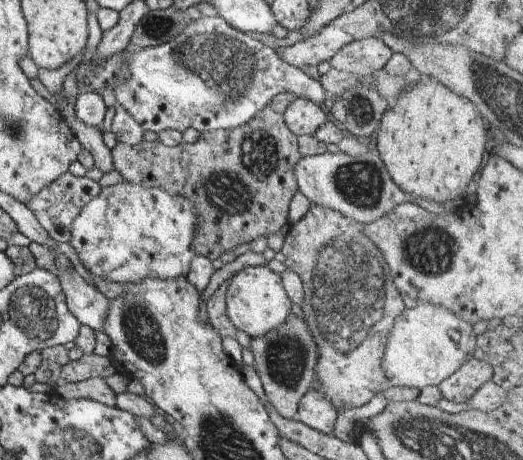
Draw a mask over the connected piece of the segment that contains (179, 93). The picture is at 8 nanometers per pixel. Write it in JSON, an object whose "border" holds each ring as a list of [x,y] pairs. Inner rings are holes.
{"border":[[[202,17],[200,19],[192,20],[182,36],[179,35],[177,38],[170,40],[169,42],[157,45],[156,47],[147,47],[146,49],[134,48],[129,45],[125,50],[126,53],[130,54],[130,76],[126,79],[123,84],[120,84],[113,92],[116,98],[117,104],[121,105],[134,119],[141,128],[146,130],[153,130],[158,134],[165,129],[175,129],[180,133],[187,130],[189,127],[195,128],[201,134],[207,131],[216,131],[217,129],[232,129],[240,127],[245,123],[248,123],[261,109],[269,106],[271,99],[276,94],[282,92],[291,92],[298,98],[312,100],[315,104],[324,107],[325,102],[325,91],[320,85],[319,81],[309,77],[300,68],[290,65],[285,62],[271,47],[267,47],[263,42],[253,39],[246,35],[244,32],[233,28],[223,17]]]}

